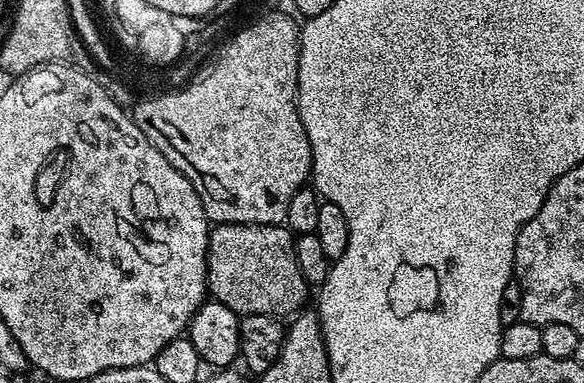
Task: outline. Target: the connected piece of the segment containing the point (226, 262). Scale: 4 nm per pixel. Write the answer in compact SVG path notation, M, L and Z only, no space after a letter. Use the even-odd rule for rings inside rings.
M219 224L209 229L209 249L205 255L207 292L212 299L236 312L238 317L251 314L289 318L306 307L311 285L299 274L295 262L294 233L280 224Z

